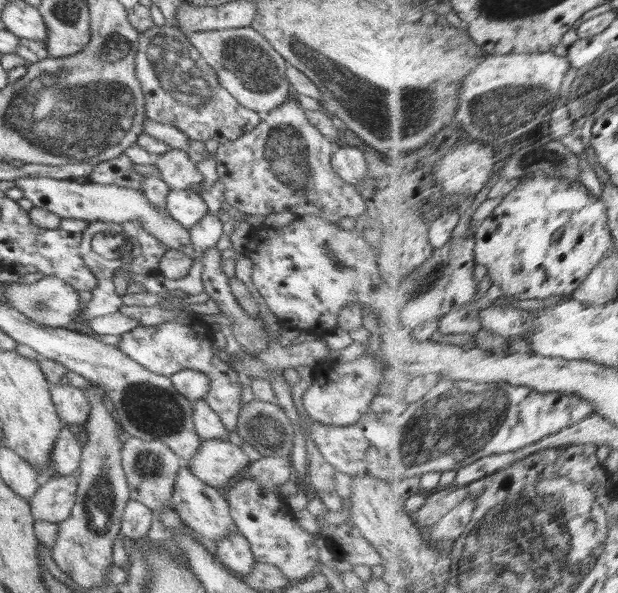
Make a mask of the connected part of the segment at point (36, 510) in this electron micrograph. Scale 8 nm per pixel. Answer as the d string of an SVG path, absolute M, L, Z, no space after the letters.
M77 475L55 476L41 480L41 485L30 498L32 516L36 521L58 524L70 516L77 493Z

